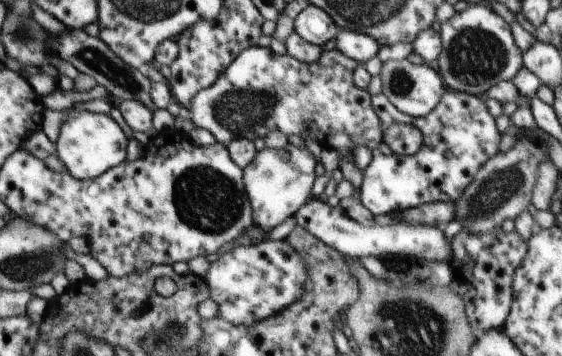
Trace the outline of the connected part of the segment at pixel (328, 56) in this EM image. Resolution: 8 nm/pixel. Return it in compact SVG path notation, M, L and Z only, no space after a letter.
M256 45L240 52L210 88L199 90L185 114L192 118L196 127L206 128L226 147L237 138L254 141L266 138L273 130L280 130L287 137L295 134L306 141L311 138L324 148L336 150L341 161L357 146L367 146L373 151L383 141L383 126L371 105L370 91L358 88L352 80L358 65L359 62L336 49L324 51L317 63L305 63L288 54L276 54L270 47Z

